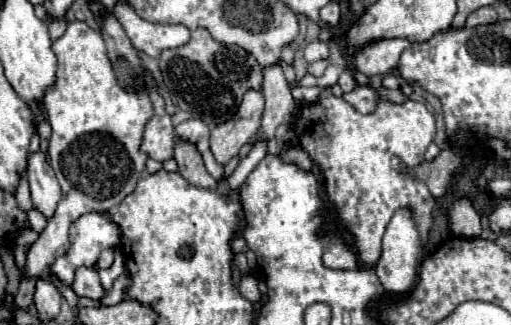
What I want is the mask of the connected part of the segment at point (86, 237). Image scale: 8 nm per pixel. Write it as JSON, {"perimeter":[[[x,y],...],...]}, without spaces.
{"perimeter":[[[99,212],[83,214],[71,226],[73,244],[69,252],[57,258],[57,262],[51,266],[51,272],[57,274],[61,282],[71,286],[77,266],[91,266],[93,262],[97,262],[103,248],[113,248],[119,244],[119,240],[121,240],[119,226],[105,214]]]}

